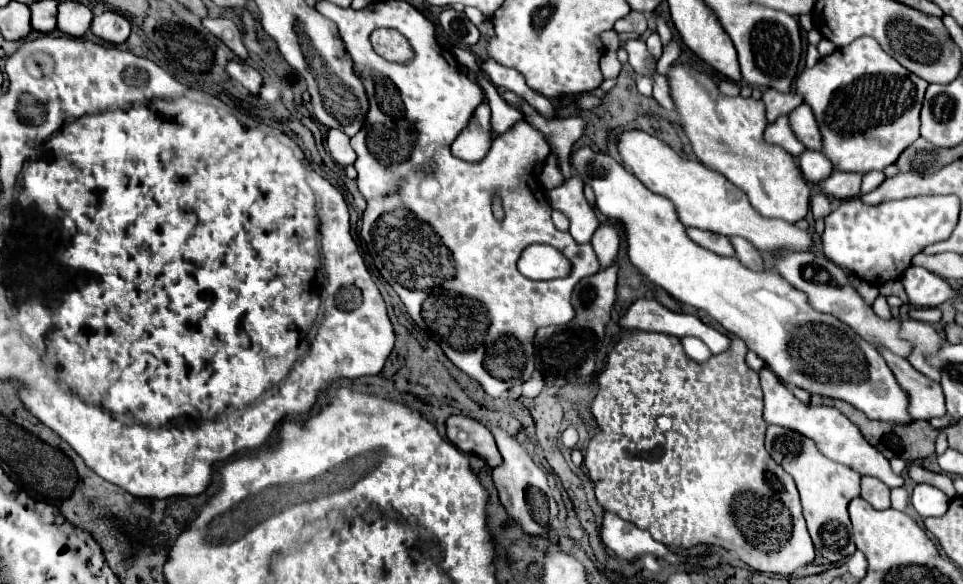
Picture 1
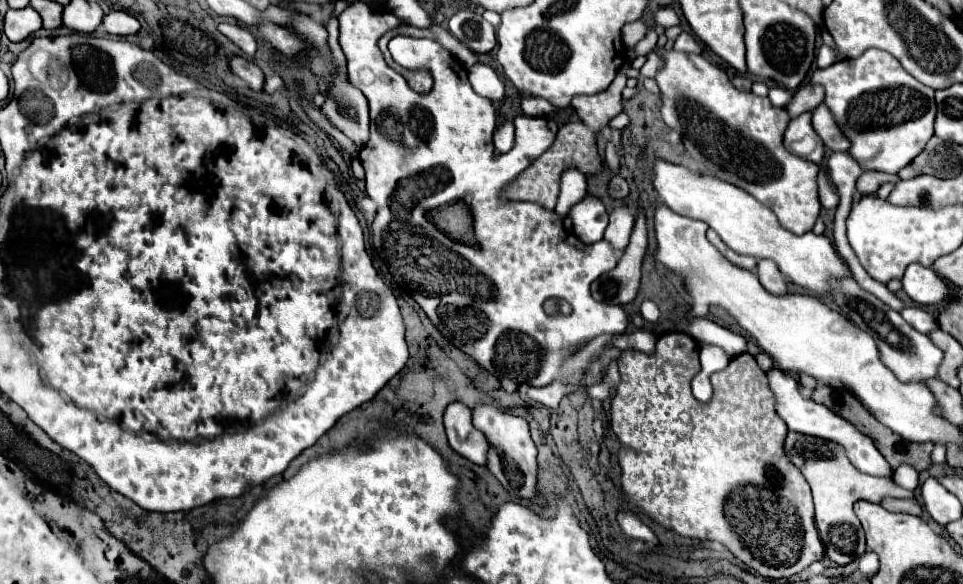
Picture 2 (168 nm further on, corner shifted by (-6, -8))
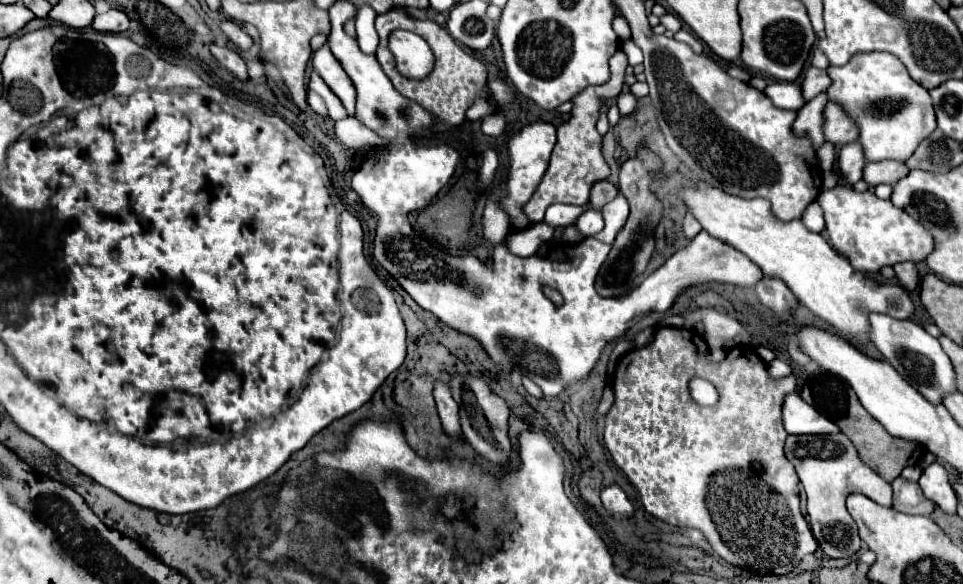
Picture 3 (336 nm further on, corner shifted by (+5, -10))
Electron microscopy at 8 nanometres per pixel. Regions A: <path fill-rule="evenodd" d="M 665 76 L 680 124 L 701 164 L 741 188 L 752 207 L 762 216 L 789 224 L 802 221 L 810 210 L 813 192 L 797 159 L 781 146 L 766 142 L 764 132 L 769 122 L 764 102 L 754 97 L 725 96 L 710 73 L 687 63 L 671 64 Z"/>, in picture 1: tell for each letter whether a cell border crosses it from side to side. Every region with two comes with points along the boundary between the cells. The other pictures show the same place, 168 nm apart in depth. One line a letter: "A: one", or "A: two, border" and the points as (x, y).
A: one

